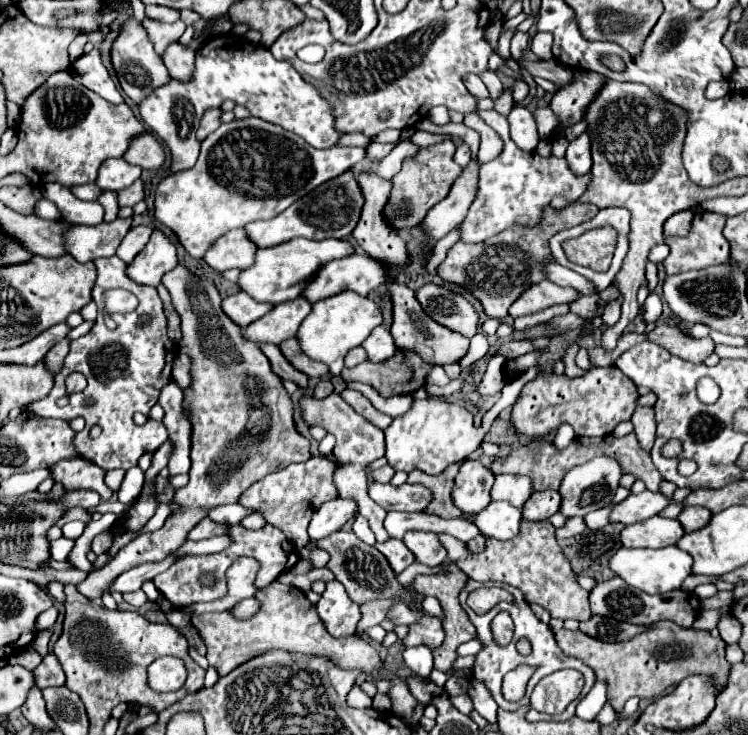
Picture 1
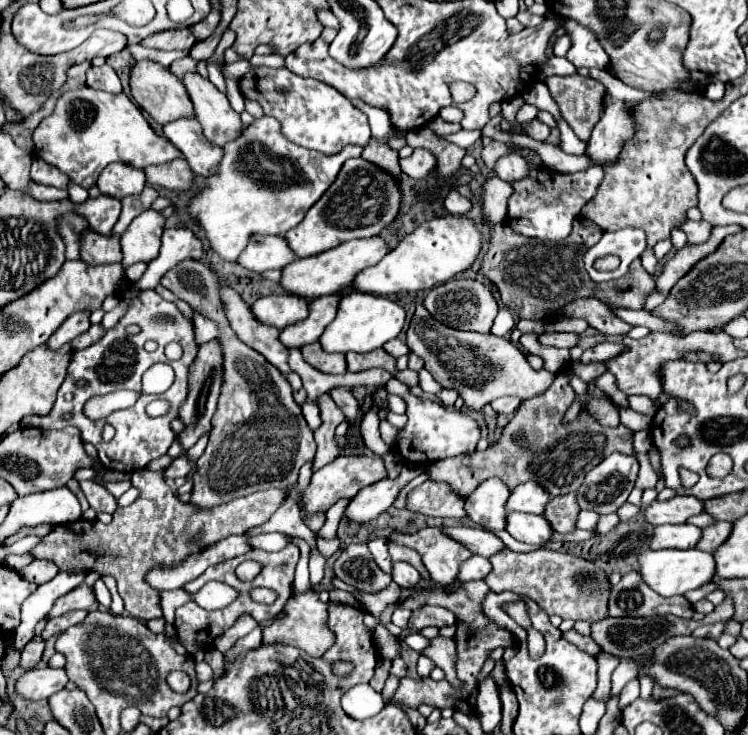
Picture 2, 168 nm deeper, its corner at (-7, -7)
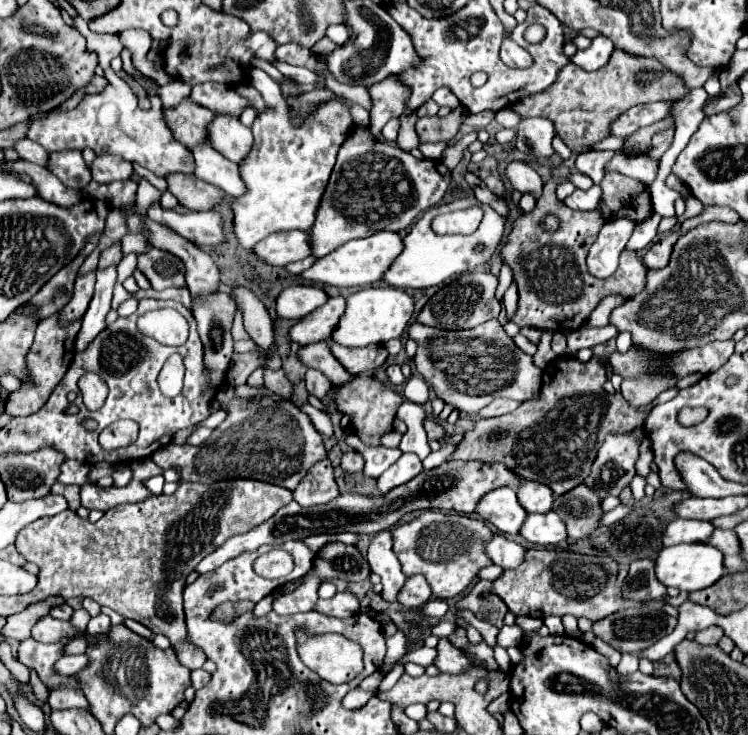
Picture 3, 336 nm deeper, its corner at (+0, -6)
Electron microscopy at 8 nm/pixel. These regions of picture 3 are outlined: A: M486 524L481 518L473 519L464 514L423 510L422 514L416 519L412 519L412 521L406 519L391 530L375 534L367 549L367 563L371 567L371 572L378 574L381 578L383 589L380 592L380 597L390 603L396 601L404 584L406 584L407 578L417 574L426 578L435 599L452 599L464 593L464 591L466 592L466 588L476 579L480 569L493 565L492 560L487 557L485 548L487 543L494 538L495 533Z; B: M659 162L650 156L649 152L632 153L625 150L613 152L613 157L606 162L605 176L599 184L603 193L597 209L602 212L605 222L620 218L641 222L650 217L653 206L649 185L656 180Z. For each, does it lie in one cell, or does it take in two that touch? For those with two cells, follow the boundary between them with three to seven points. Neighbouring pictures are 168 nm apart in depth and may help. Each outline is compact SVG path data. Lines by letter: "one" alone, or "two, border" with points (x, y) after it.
A: two, border (391, 530), (393, 553), (399, 560), (401, 571), (407, 577)
B: two, border (605, 172), (617, 171), (636, 178), (648, 186)

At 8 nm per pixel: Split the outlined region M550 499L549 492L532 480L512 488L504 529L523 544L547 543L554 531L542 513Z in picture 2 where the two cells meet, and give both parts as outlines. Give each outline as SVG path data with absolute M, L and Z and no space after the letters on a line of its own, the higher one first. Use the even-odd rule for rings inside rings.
M528 480L511 489L506 507L508 512L542 515L550 499L549 492L545 488L539 486L535 481Z
M511 511L506 514L504 519L504 529L515 540L523 544L536 546L536 544L542 544L542 542L547 543L554 532L543 515Z

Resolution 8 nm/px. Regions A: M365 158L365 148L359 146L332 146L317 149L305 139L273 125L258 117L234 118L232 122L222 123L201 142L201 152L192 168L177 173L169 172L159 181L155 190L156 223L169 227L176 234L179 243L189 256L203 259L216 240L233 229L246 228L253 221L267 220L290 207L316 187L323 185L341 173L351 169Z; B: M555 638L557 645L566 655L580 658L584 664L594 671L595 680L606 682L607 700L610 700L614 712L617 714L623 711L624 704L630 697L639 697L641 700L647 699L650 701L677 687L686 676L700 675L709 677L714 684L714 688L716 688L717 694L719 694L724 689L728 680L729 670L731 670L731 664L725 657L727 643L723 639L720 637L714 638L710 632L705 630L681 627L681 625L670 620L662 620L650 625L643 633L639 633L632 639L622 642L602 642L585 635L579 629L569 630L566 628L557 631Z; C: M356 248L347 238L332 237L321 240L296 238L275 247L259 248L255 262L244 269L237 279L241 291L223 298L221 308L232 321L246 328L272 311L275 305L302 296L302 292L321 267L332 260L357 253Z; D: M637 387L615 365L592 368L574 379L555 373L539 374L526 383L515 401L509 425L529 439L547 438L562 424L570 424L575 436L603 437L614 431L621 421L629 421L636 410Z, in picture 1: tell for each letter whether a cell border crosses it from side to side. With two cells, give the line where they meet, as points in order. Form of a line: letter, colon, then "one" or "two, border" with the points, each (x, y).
A: one
B: one
C: two, border (241, 290), (256, 300), (274, 305)
D: one

